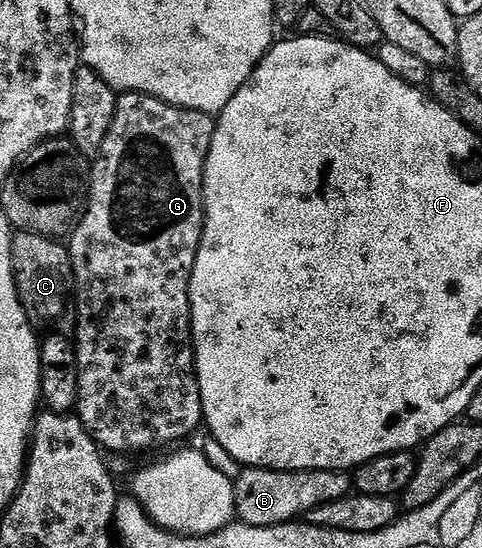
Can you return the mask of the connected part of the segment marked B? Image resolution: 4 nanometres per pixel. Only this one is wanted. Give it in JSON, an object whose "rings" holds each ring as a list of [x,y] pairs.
{"rings":[[[259,466],[243,468],[234,475],[235,517],[246,526],[285,526],[289,522],[302,519],[313,508],[341,500],[352,493],[353,478],[350,473],[337,470],[262,470]]]}

